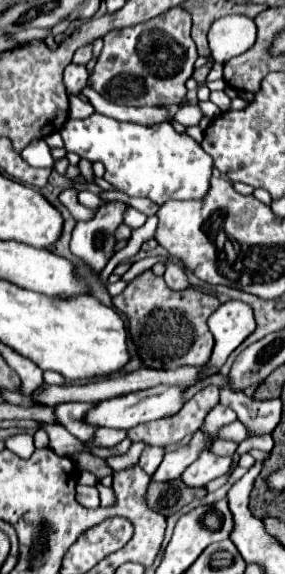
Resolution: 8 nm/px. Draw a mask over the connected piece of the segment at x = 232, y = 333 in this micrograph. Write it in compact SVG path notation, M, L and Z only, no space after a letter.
M229 300L221 304L209 318L209 330L215 336L213 356L203 368L203 374L199 374L197 382L215 376L229 354L255 330L255 326L255 316L249 304L239 300Z

